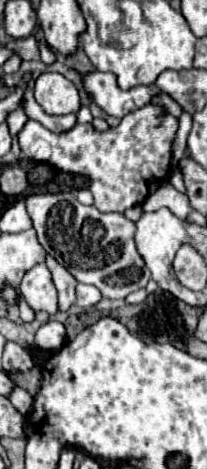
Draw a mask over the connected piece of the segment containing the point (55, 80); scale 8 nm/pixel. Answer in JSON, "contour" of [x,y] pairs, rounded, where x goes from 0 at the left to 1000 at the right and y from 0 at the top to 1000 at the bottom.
{"contour":[[[203,156],[174,168],[164,203],[232,245],[329,245],[386,232],[377,190],[290,156]]]}

